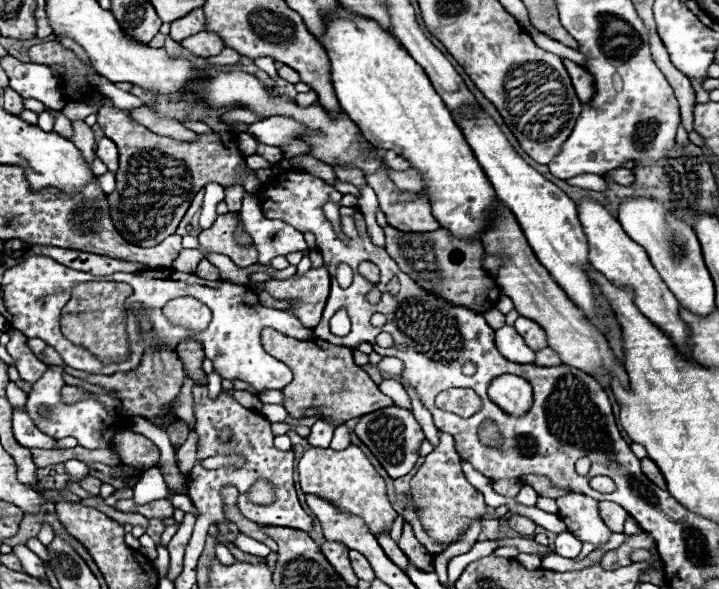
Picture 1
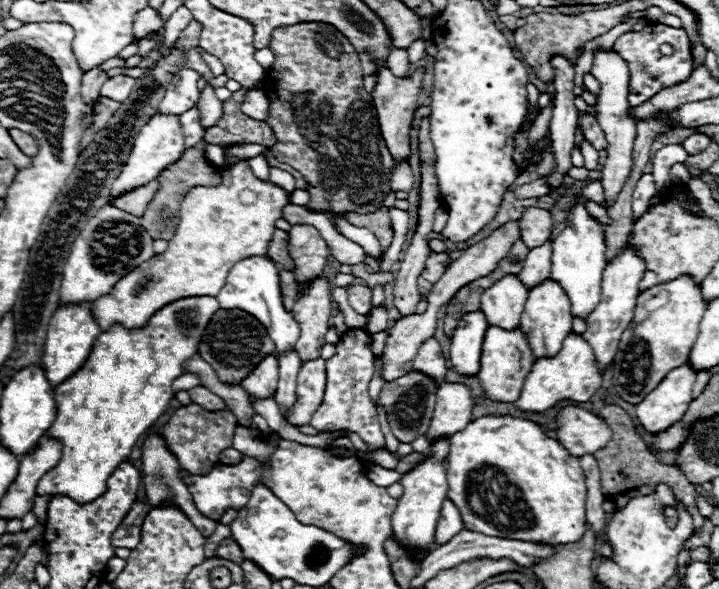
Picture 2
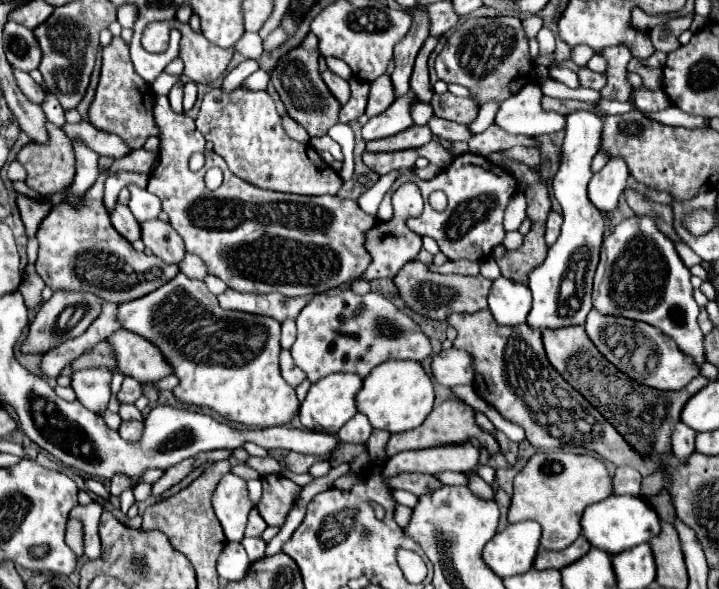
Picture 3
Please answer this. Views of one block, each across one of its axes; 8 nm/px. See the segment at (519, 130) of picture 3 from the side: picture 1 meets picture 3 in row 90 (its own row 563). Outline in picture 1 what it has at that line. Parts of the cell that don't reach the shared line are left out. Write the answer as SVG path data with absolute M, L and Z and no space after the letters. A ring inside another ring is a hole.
M518 554L516 556L516 562L520 562L526 570L540 570L542 568L540 558L538 556L532 556L532 554Z

